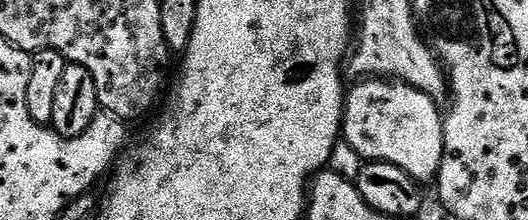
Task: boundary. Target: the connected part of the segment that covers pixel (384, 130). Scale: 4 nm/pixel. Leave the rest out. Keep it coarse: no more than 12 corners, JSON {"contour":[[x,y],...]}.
{"contour":[[363,78],[342,139],[367,162],[434,181],[443,118],[429,94]]}

